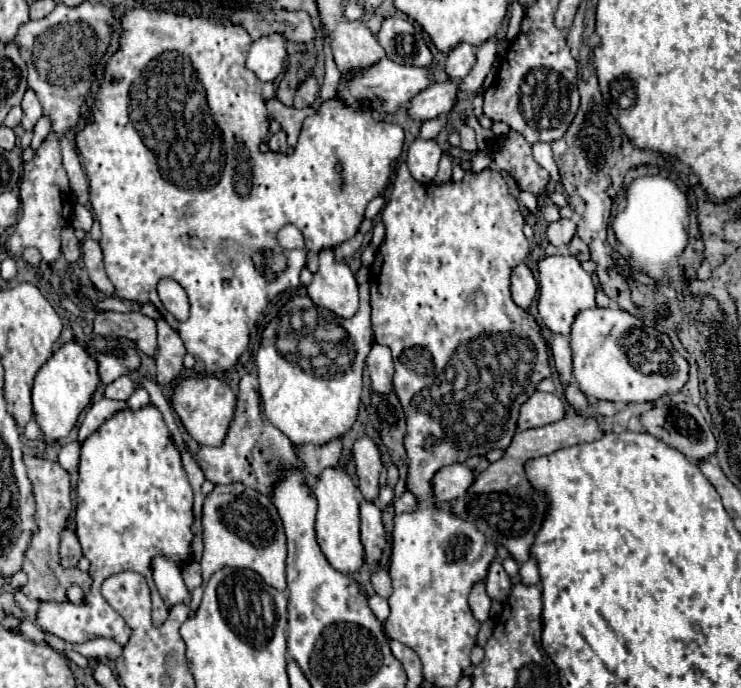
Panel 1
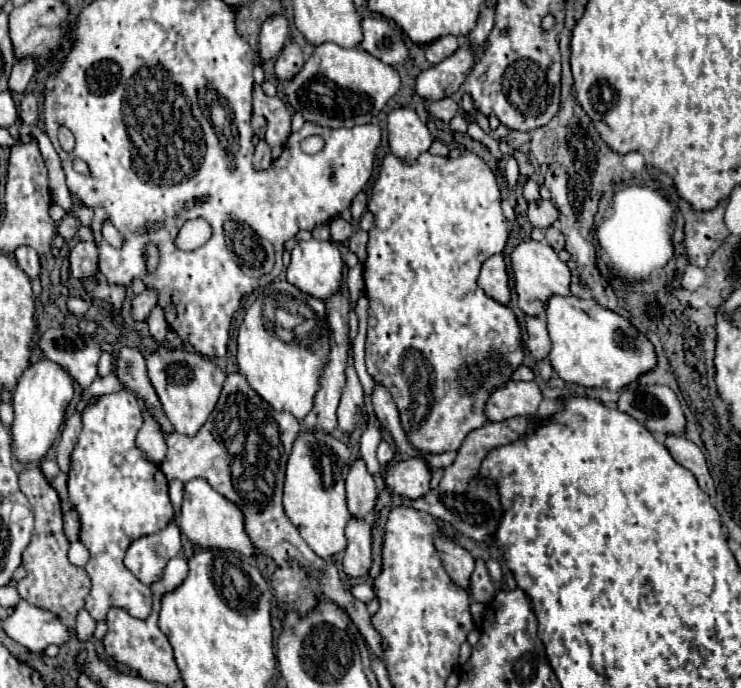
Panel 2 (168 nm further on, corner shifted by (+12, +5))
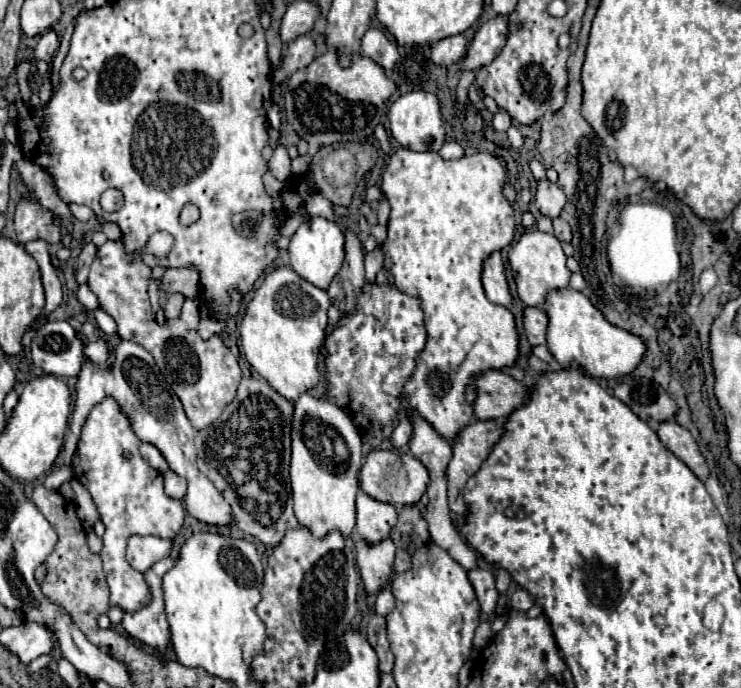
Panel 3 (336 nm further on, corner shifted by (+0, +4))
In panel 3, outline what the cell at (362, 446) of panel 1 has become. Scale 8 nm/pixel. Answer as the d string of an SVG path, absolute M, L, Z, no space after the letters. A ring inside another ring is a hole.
M362 489L358 491L356 497L356 511L358 511L356 533L368 543L378 543L380 539L388 537L392 525L396 525L396 507L372 499Z

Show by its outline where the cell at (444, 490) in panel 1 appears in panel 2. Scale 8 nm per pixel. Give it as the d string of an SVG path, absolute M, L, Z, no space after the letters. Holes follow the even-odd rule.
M408 458L394 464L388 464L382 470L382 478L388 490L402 498L422 498L430 490L430 468L420 458Z

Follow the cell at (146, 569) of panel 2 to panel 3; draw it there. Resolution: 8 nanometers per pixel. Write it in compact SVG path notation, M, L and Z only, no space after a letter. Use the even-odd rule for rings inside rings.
M134 535L128 541L126 559L136 571L146 573L154 563L170 557L170 553L172 553L172 539Z

